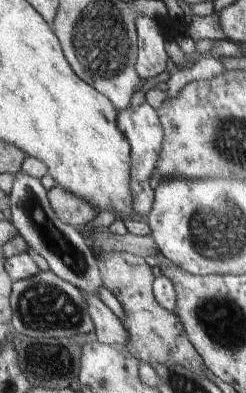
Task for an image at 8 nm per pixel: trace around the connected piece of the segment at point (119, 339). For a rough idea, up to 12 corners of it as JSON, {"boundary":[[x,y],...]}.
{"boundary":[[83,293],[97,341],[125,345],[129,332],[97,294]]}

